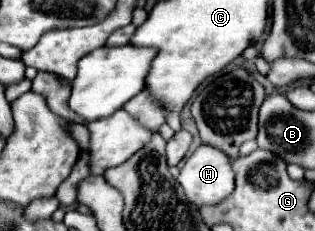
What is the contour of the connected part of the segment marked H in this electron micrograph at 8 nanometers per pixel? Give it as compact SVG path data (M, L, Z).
M202 144L184 162L178 182L194 206L218 204L234 192L232 160L224 152Z

